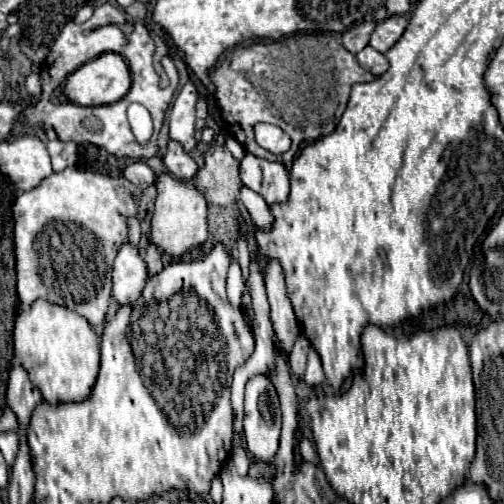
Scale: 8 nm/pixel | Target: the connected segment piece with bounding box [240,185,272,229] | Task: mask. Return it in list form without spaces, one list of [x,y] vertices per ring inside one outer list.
[[[242,185],[242,189],[240,189],[240,201],[246,205],[246,209],[248,209],[254,225],[258,225],[260,229],[270,229],[270,225],[272,225],[270,207],[268,207],[268,203],[256,191],[252,191],[250,187]]]

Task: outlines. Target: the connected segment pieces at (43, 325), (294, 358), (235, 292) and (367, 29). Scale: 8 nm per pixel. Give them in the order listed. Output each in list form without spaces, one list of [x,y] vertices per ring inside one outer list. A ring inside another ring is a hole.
[[[38,299],[30,311],[16,317],[14,353],[46,401],[66,403],[90,397],[100,369],[100,341],[88,319],[72,309]]]
[[[298,337],[294,341],[294,347],[288,355],[288,365],[294,373],[294,377],[304,377],[304,371],[306,371],[306,359],[308,359],[308,351],[310,351],[310,343],[306,341],[306,337]]]
[[[232,261],[230,269],[228,269],[228,301],[232,303],[232,307],[240,307],[242,293],[244,293],[242,271],[240,271],[240,265],[236,261]]]
[[[366,21],[366,23],[360,23],[360,25],[344,31],[344,33],[342,33],[342,45],[344,45],[350,53],[362,51],[362,49],[368,45],[368,41],[370,41],[372,29],[374,29],[374,23],[368,23],[368,21]]]

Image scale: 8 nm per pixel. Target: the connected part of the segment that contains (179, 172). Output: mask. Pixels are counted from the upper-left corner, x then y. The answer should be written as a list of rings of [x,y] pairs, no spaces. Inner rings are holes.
[[[176,141],[168,143],[168,149],[166,149],[166,155],[162,161],[168,167],[168,171],[180,181],[192,181],[198,171],[196,161]]]

